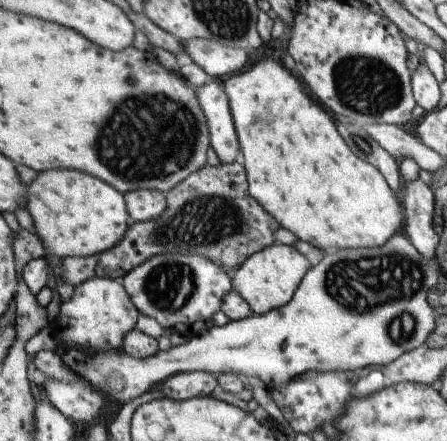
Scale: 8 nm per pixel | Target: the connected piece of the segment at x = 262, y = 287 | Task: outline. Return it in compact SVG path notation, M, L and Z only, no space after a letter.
M273 243L247 257L247 260L233 271L230 281L239 297L249 305L251 314L260 315L285 305L310 267L309 261L298 253L297 249Z

